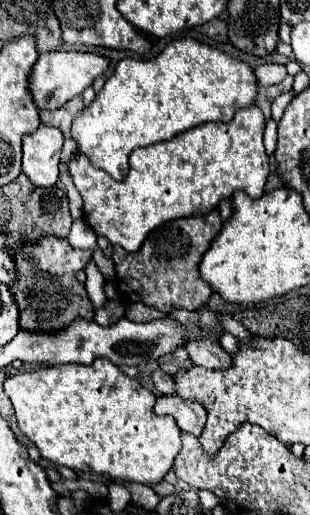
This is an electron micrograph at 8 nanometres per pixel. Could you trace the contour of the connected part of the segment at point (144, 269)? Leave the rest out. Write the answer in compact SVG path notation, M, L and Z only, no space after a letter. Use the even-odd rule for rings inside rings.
M217 209L205 215L191 215L183 219L173 219L157 227L141 245L137 253L127 253L123 247L113 247L113 263L117 273L117 289L121 297L133 301L133 295L141 297L141 303L151 305L159 311L169 313L173 307L183 307L189 311L201 309L207 303L211 289L199 279L197 265L201 255L207 251L213 237L223 227L223 219Z

